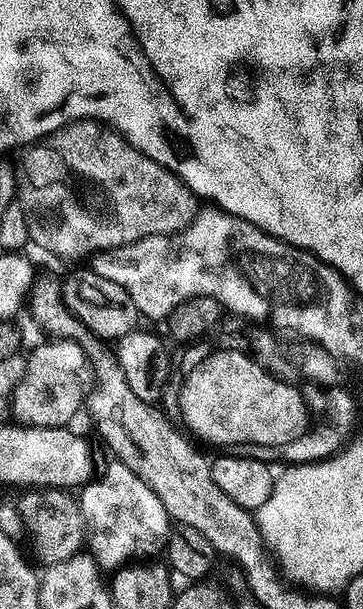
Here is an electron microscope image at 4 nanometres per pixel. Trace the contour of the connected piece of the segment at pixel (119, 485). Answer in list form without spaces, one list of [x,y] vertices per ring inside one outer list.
[[[115,459],[109,461],[109,465],[105,467],[101,477],[93,476],[88,484],[79,490],[78,500],[87,523],[86,545],[91,556],[96,558],[96,564],[100,566],[101,570],[115,571],[131,558],[128,556],[140,551],[148,551],[154,548],[159,541],[161,544],[170,531],[170,518],[166,507],[162,507],[162,499],[158,499],[158,495],[154,495],[154,491],[150,491],[147,483],[138,479],[138,475],[134,475],[134,471],[130,471],[130,467],[126,467],[126,463]]]

